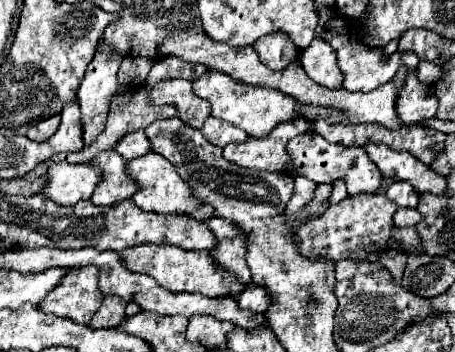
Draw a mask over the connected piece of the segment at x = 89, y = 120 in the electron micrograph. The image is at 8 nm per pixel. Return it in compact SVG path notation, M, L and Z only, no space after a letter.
M98 45L98 53L90 61L84 81L76 93L82 111L82 139L90 145L104 129L110 97L118 89L118 67L122 57L106 57L106 45Z

